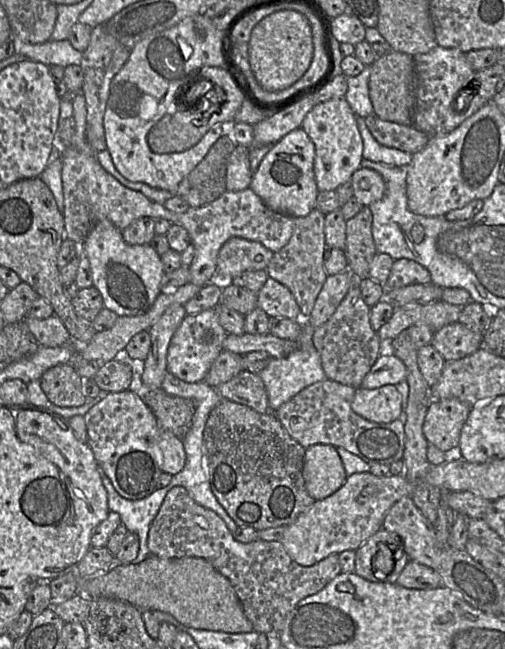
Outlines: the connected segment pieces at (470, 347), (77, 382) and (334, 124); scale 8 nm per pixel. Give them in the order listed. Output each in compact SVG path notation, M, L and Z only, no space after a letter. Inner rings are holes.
M457 321L434 331L431 345L445 361L451 362L468 356L483 346L483 333L472 331Z
M58 364L46 370L40 385L49 401L58 407L79 407L88 400L83 393L84 379L70 364Z
M334 98L317 104L305 117L302 129L315 145L314 174L319 192L336 190L351 180L361 167L363 140L357 125L357 116L346 98Z

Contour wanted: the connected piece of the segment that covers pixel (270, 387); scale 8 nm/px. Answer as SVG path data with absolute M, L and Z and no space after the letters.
M303 321L302 331L295 340L296 349L284 358L273 358L268 366L258 373L265 385L272 413L305 388L327 379L320 354L313 343L314 330L315 328L308 321Z

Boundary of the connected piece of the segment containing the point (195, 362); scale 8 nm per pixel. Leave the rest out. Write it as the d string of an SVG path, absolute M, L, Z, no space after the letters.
M216 309L187 314L170 342L167 371L188 383L204 381L211 365L224 351L223 343L227 335L219 322Z

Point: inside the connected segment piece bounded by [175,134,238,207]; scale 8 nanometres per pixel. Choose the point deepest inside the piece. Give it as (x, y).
(206, 182)

